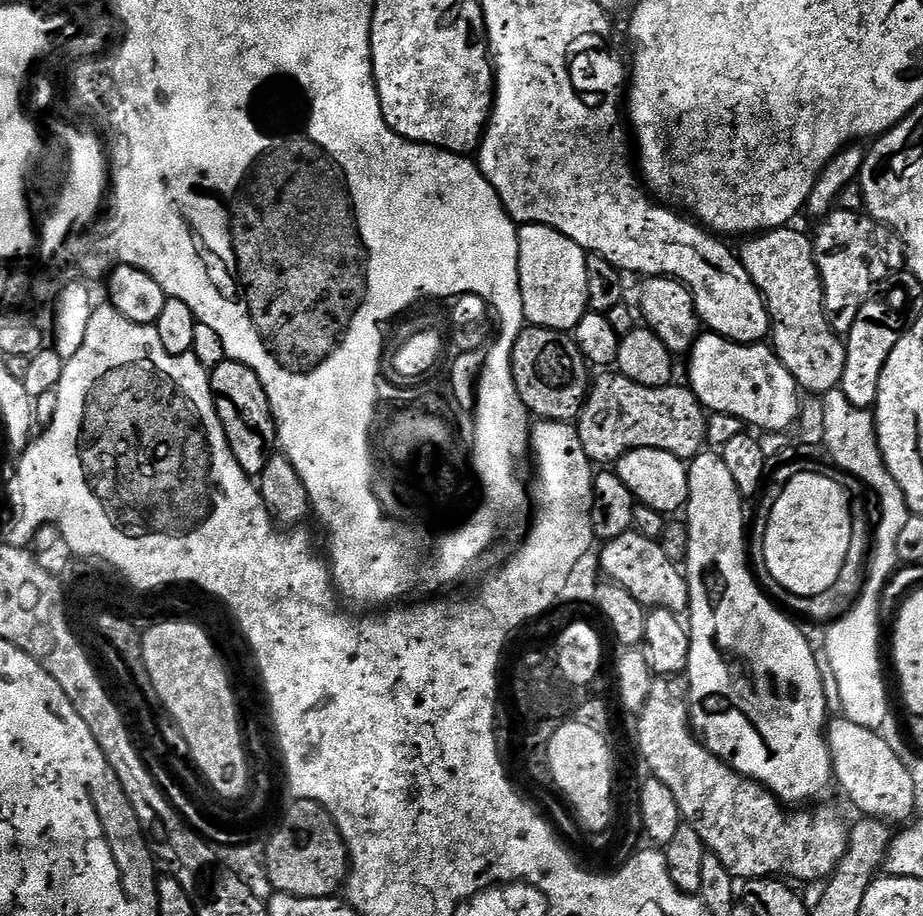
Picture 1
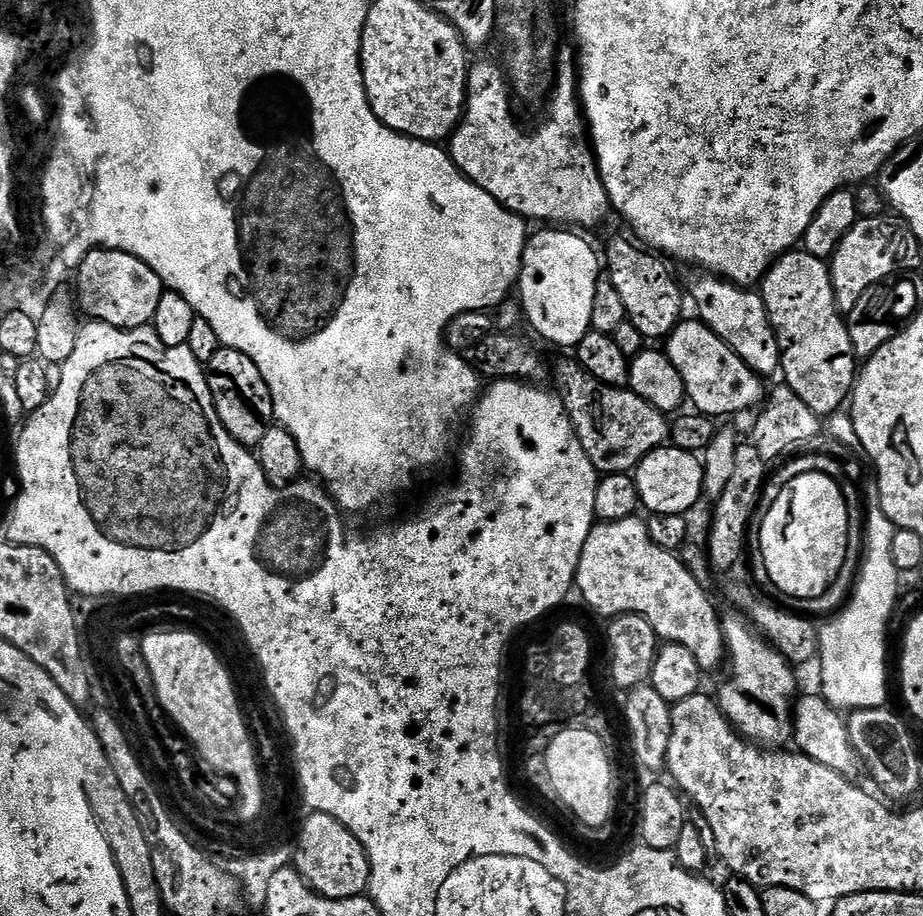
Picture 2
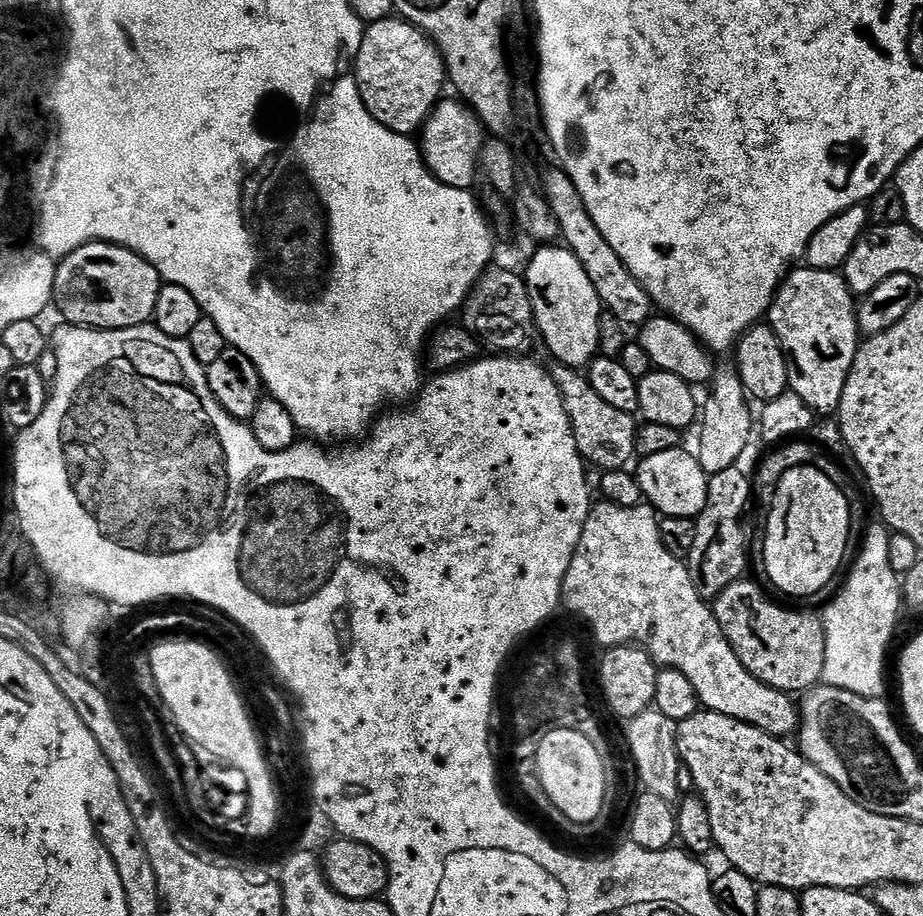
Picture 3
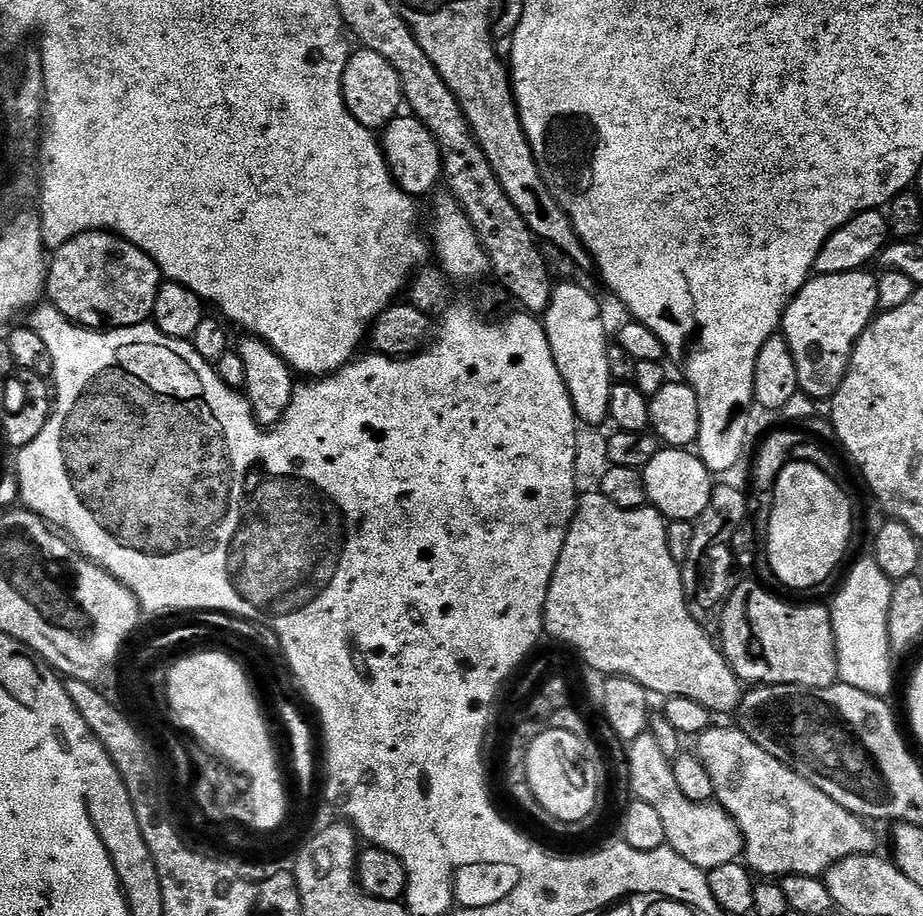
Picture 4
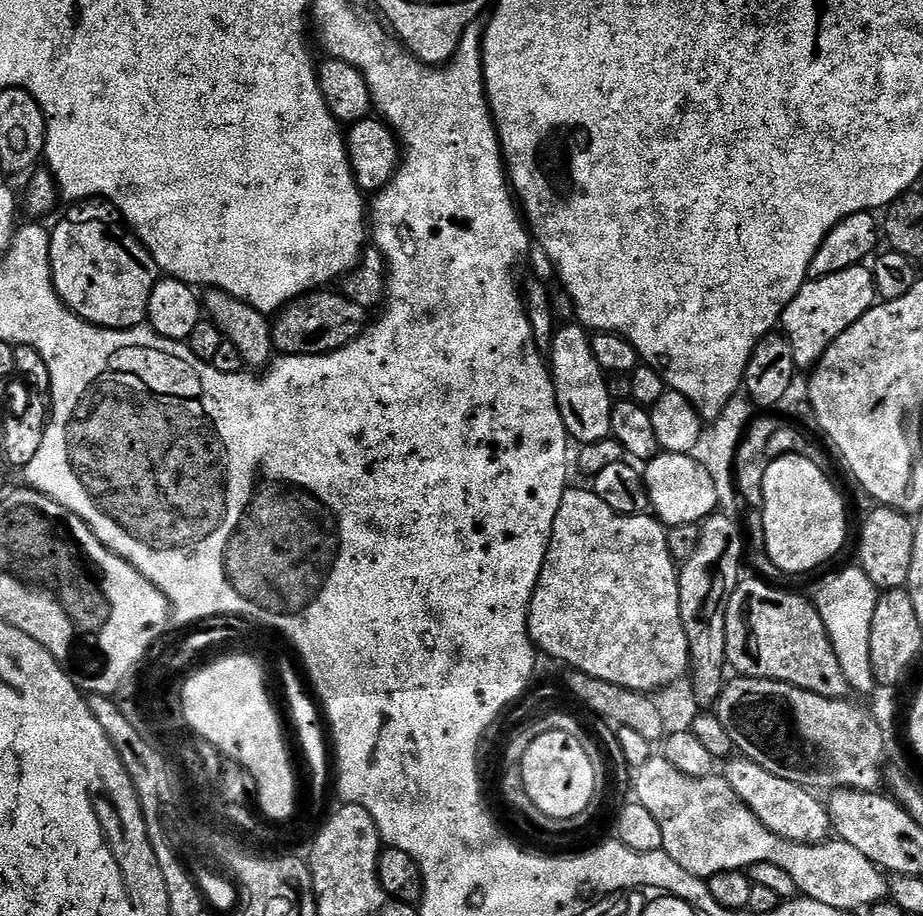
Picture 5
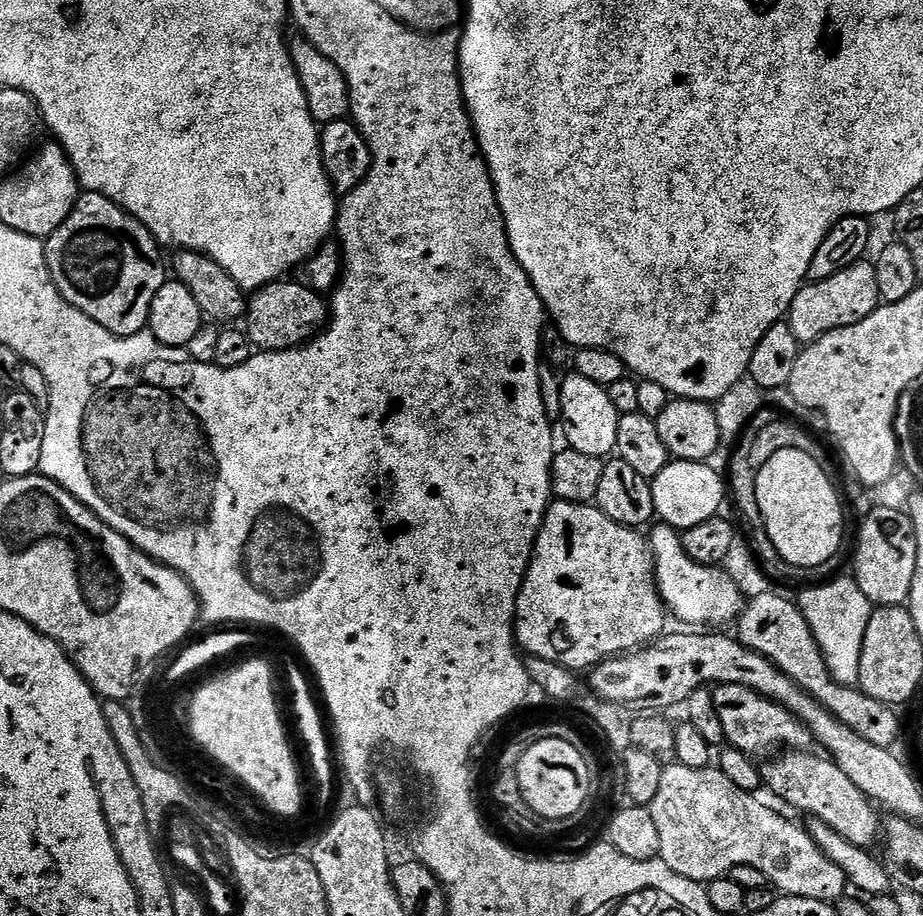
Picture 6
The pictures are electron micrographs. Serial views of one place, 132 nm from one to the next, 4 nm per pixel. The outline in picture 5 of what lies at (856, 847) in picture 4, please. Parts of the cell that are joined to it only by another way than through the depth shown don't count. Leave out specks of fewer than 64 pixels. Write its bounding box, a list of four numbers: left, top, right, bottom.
[723,758,832,844]

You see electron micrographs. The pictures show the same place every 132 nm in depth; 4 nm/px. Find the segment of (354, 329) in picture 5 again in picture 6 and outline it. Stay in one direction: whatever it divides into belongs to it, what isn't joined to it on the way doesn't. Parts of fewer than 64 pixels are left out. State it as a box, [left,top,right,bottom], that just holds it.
[246,278,330,352]

